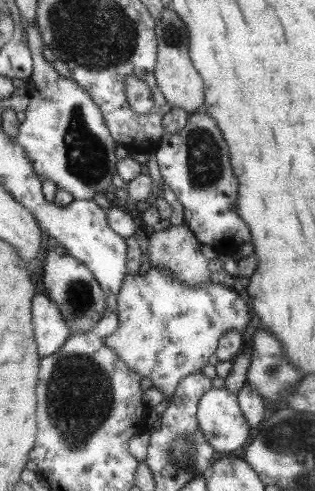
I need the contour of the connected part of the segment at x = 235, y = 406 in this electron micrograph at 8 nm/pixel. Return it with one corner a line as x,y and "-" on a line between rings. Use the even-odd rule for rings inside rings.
212,388
205,393
196,418
205,439
221,454
235,454
249,440
251,432
248,420
241,414
239,395
226,388

